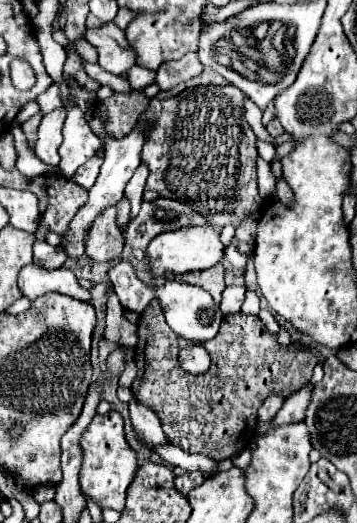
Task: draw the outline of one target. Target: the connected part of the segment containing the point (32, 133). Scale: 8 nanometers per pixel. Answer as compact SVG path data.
M34 115L32 119L28 119L28 121L22 125L24 135L26 135L26 139L28 139L30 145L34 145L34 141L36 141L36 133L38 133L38 125L40 125L40 121L42 121L42 115Z

